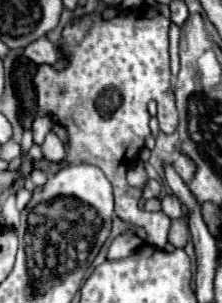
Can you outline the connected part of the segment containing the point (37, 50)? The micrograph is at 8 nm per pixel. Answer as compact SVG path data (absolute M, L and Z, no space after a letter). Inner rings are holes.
M41 37L41 39L35 39L33 43L29 43L29 47L25 47L25 55L35 61L37 65L41 63L49 63L53 65L57 61L57 49L55 45L49 41L49 37Z

